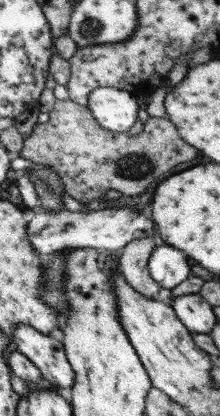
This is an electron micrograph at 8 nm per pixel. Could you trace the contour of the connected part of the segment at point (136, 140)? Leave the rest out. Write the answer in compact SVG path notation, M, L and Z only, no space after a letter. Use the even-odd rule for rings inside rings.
M57 100L49 115L50 119L47 123L38 123L32 133L24 139L19 156L38 165L52 167L61 177L67 194L82 203L105 197L104 195L109 189L116 189L128 197L140 195L152 183L166 179L168 177L166 173L172 171L172 167L198 157L198 151L180 139L176 127L166 118L150 116L143 131L132 136L129 131L118 133L104 129L95 120L93 113L87 106L78 106L71 100Z

